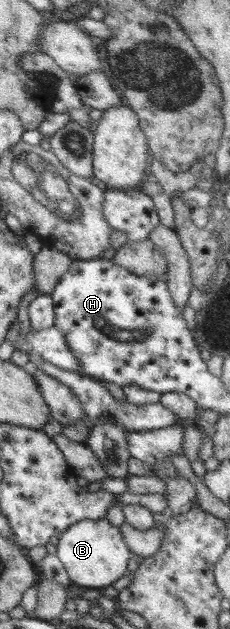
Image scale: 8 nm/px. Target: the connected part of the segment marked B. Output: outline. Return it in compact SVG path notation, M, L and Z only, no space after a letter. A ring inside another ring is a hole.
M84 519L72 526L69 526L60 536L57 545L56 557L64 565L72 585L77 585L81 588L96 588L103 589L108 585L112 585L121 576L126 574L127 566L133 553L127 548L125 540L121 535L120 529L117 526L112 526L109 520L88 520Z

